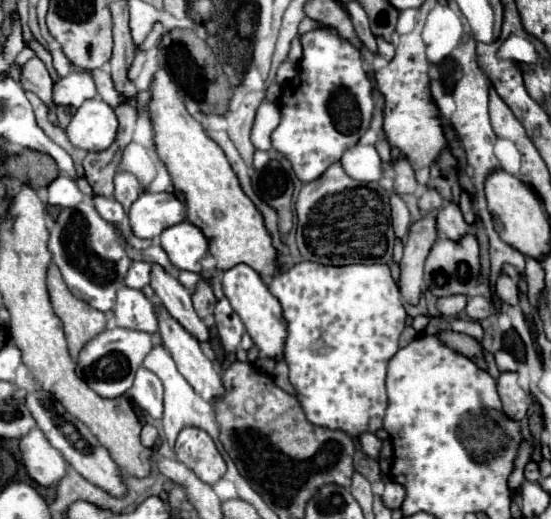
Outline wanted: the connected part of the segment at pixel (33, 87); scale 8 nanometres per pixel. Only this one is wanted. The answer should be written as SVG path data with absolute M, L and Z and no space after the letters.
M31 57L31 59L23 65L23 69L21 69L21 87L23 87L25 91L35 93L35 95L51 109L49 119L51 119L53 123L57 123L57 115L55 115L55 109L57 109L57 107L55 107L53 101L51 101L53 79L51 79L45 63L43 63L39 57Z

